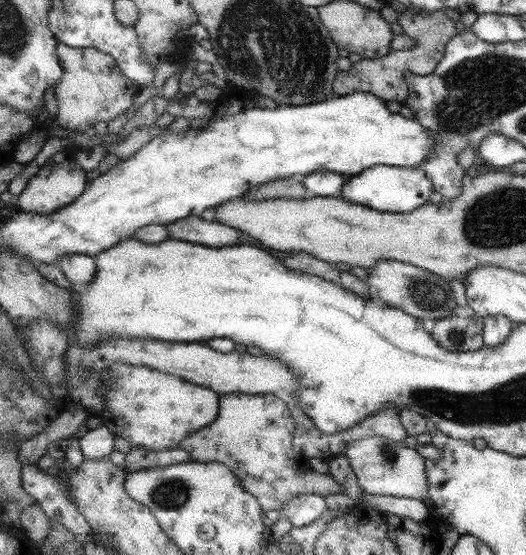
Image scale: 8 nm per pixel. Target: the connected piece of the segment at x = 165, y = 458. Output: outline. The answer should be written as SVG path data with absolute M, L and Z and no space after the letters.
M131 446L124 457L128 471L141 471L147 468L167 467L179 463L193 462L194 459L183 448L165 451L151 451L143 446Z

